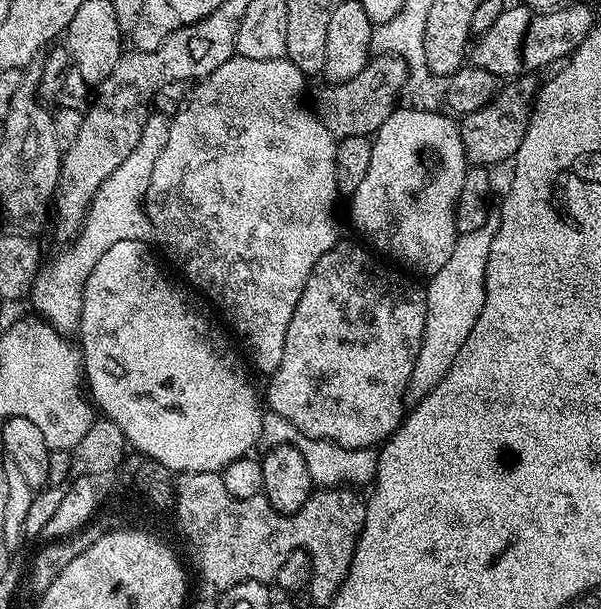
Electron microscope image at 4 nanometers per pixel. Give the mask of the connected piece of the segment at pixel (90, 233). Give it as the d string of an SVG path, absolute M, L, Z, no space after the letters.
M152 113L141 132L141 140L137 140L137 148L133 148L133 152L129 152L129 156L125 156L125 160L121 160L121 165L113 172L113 176L109 176L109 180L105 180L105 184L101 184L101 188L97 188L97 196L93 196L91 206L87 209L87 218L83 222L83 229L79 231L79 237L70 243L71 251L56 262L55 267L51 270L51 275L47 278L47 295L43 298L42 317L50 322L56 330L68 332L67 330L78 331L80 329L87 281L97 260L101 260L101 256L105 256L105 252L109 252L109 248L113 248L113 244L118 244L120 240L147 242L152 237L151 221L145 205L149 176L153 176L153 164L157 164L157 156L161 156L161 148L165 148L165 144L169 140L170 128L171 123L168 116Z

